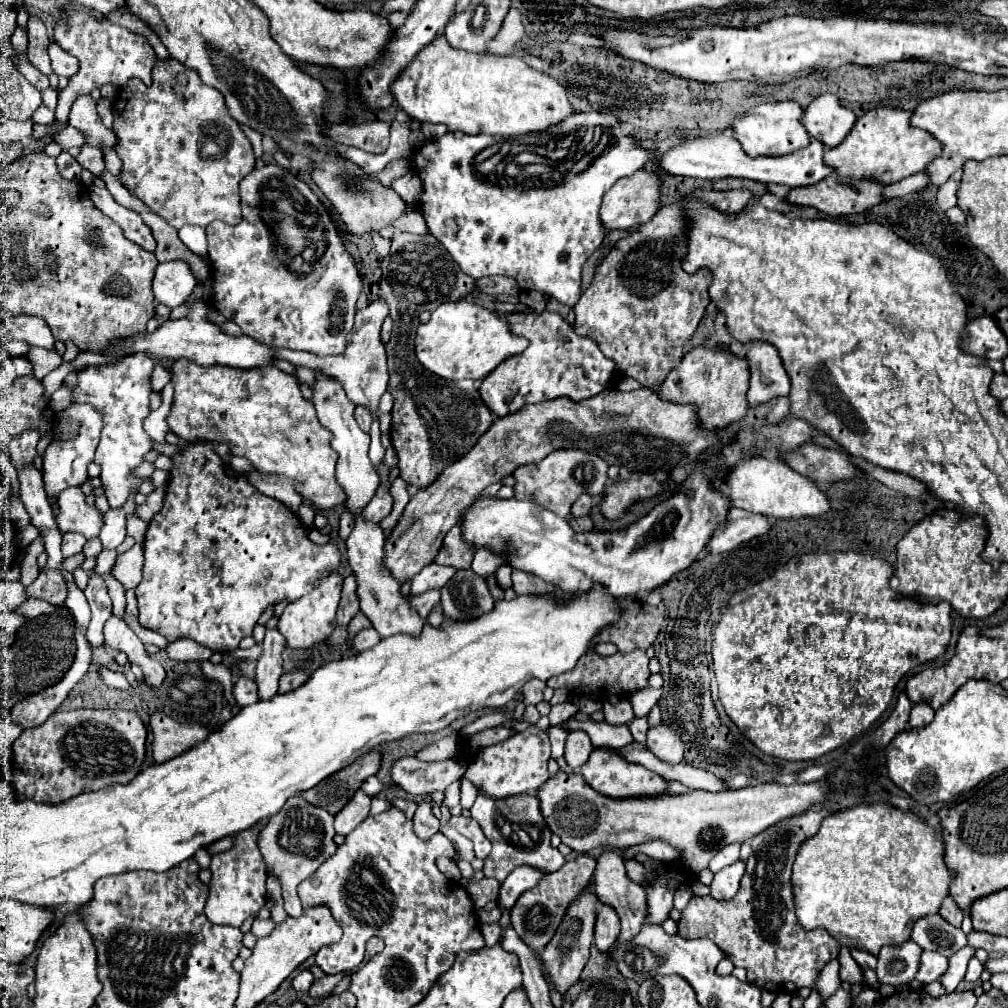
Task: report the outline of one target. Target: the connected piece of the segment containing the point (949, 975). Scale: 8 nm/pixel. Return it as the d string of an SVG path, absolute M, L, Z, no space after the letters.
M963 947L959 949L955 955L949 957L949 967L947 967L947 973L941 975L941 985L945 987L947 993L953 993L957 989L957 985L963 981L963 975L965 975L965 969L967 969L967 963L969 959L975 955L975 947Z

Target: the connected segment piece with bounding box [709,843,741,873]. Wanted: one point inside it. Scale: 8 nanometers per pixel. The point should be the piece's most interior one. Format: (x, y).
(730, 854)

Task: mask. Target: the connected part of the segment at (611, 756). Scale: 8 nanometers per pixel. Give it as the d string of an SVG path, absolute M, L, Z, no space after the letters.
M593 749L593 753L589 755L589 761L581 767L581 773L595 791L611 799L613 797L657 797L667 793L667 781L663 777L659 777L657 773L641 765L627 763L625 759L617 757L611 749Z

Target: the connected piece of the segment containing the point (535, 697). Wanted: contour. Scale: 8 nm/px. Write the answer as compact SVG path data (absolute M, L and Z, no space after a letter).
M541 679L527 681L523 687L523 703L537 705L539 701L543 701L543 689L545 689L545 681L541 681Z

